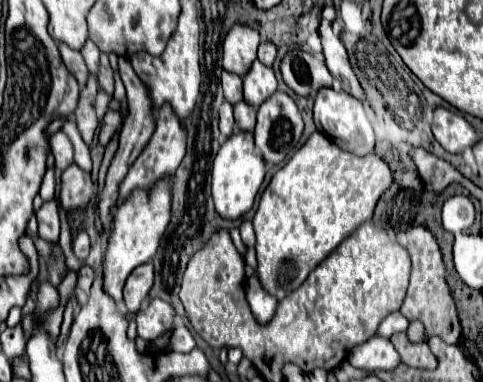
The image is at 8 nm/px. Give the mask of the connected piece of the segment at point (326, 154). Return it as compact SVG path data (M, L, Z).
M313 132L311 138L293 154L293 158L275 172L269 186L261 194L259 208L253 216L257 278L263 290L277 300L283 300L287 294L297 290L309 272L321 260L325 260L325 256L331 254L331 250L337 248L341 240L345 240L359 224L371 220L379 196L391 186L391 182L391 168L383 158L375 154L367 154L363 158L347 154L321 132Z

